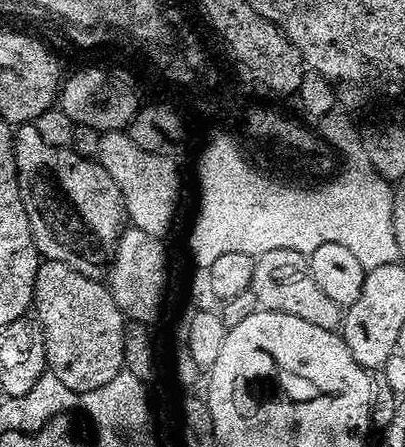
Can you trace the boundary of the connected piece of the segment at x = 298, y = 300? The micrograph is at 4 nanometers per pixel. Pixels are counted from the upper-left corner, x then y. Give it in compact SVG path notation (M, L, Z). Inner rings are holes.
M270 250L256 257L254 278L250 289L258 298L261 309L265 312L281 312L294 318L302 318L302 322L314 322L314 326L322 326L333 330L342 324L342 309L326 290L318 284L312 273L312 261L305 253L298 250Z

